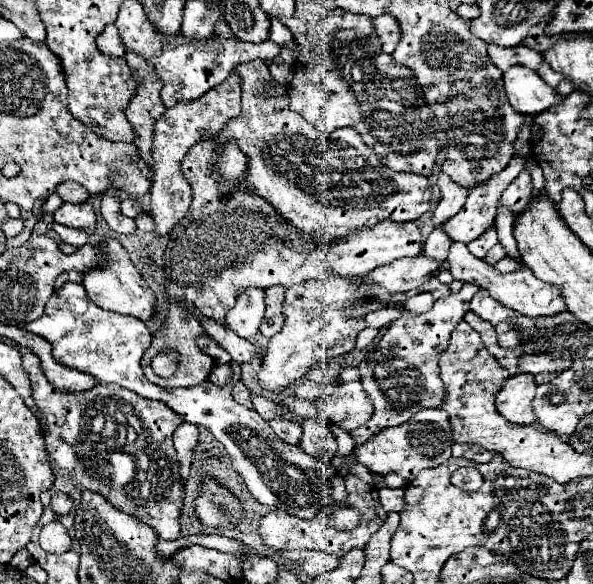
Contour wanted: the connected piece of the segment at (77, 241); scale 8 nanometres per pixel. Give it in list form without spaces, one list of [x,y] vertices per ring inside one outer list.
[[[54,222],[54,230],[56,230],[56,234],[60,236],[60,240],[62,240],[62,242],[66,242],[66,244],[72,244],[72,246],[82,246],[82,244],[88,244],[88,242],[90,242],[90,236],[88,236],[84,230],[68,228],[68,226],[56,224],[56,222]]]

